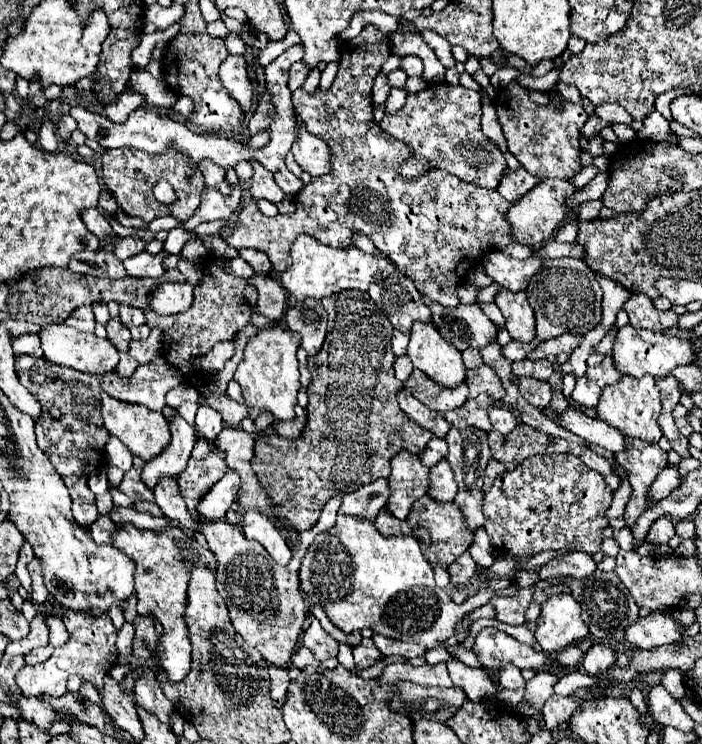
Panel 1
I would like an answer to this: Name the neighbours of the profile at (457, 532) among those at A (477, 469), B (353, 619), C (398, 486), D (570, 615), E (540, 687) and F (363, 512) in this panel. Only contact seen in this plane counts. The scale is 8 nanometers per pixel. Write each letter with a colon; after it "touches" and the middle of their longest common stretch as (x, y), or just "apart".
A: touches (463, 516)
B: touches (405, 535)
C: touches (409, 511)
D: apart
E: apart
F: touches (378, 513)

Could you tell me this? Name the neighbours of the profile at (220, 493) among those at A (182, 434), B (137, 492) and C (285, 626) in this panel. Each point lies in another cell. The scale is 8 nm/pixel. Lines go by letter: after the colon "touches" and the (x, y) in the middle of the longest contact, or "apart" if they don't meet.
A: apart
B: apart
C: touches (213, 520)

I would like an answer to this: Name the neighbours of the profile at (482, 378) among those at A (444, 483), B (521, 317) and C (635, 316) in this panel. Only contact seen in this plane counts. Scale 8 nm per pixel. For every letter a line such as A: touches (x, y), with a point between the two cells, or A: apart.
A: apart
B: apart
C: apart

